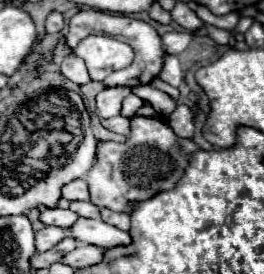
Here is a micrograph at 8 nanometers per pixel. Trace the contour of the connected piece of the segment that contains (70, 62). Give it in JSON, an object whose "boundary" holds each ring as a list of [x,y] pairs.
{"boundary":[[[70,53],[64,61],[62,61],[62,75],[70,81],[74,81],[76,85],[84,85],[90,83],[90,75],[86,71],[84,61],[80,61],[80,57],[76,57],[74,53]]]}

